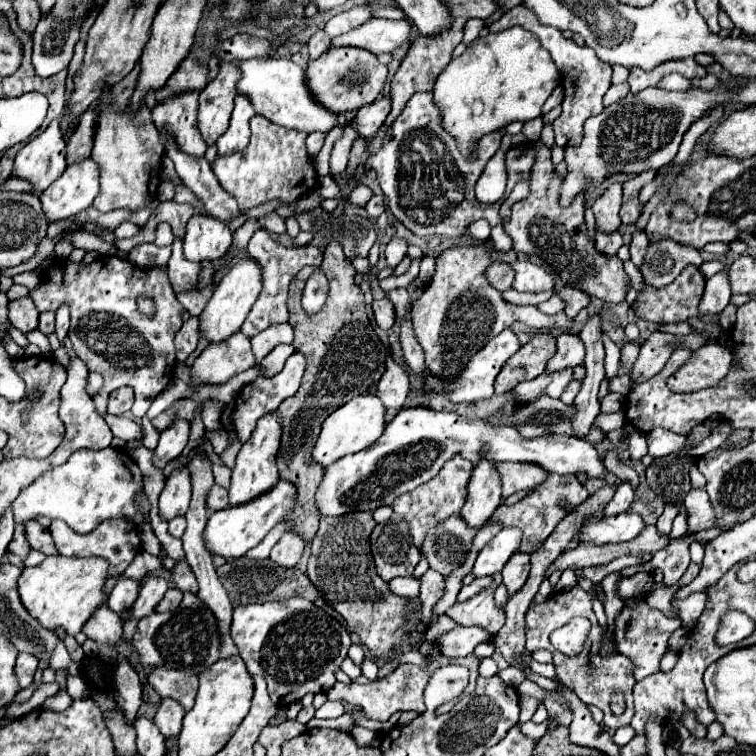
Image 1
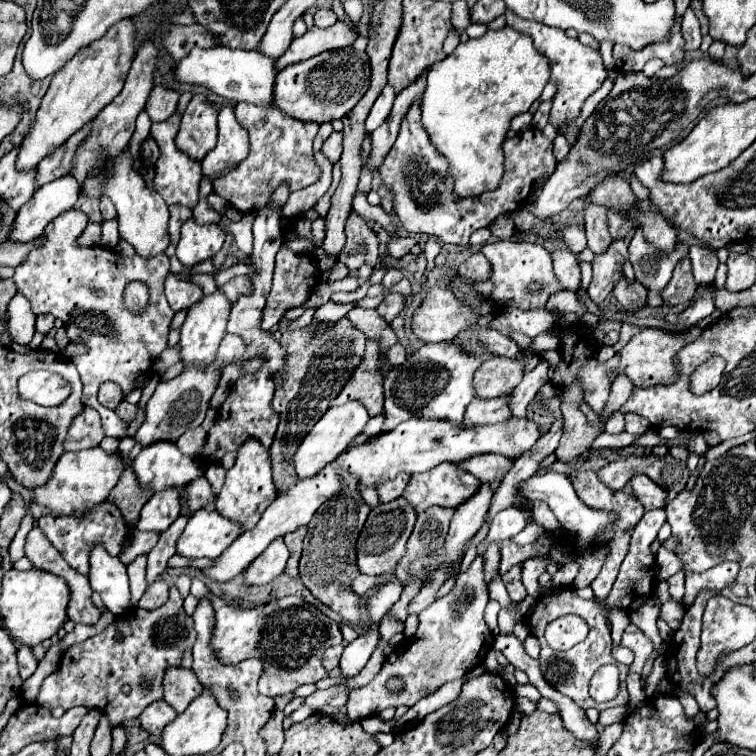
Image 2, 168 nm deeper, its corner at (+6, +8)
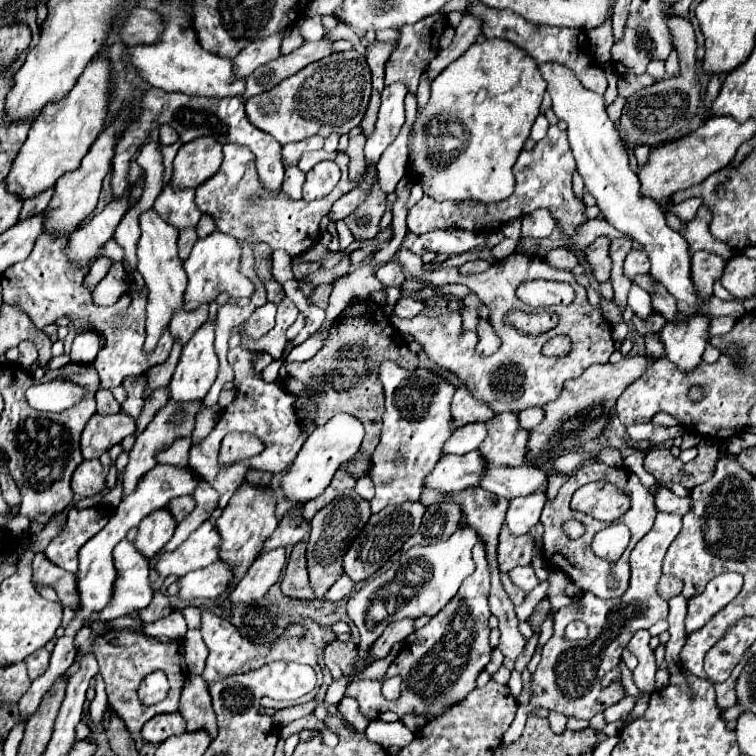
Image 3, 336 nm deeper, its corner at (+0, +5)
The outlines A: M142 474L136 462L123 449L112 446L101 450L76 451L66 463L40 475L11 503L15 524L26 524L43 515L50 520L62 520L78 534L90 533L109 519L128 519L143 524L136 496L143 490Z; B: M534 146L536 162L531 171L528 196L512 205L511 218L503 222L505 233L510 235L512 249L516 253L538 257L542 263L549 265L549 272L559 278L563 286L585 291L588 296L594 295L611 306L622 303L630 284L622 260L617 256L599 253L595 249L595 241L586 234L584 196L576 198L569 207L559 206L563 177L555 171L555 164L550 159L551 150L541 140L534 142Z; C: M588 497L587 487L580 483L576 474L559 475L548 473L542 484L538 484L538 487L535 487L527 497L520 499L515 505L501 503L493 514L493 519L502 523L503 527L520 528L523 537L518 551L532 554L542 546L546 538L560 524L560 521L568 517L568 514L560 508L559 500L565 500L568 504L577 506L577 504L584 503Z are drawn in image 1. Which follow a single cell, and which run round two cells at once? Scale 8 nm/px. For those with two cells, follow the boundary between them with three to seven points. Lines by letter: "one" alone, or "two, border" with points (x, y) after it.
A: one
B: one
C: one

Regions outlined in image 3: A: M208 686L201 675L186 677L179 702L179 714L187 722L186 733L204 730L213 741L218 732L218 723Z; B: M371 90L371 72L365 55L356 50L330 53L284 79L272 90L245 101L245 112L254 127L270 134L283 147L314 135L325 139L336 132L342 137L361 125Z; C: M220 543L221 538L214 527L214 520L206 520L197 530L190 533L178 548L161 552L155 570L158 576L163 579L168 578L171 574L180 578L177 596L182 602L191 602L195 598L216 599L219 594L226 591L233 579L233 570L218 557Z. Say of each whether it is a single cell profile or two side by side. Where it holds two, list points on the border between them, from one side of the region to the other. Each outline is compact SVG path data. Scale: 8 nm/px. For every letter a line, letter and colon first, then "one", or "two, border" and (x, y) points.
A: one
B: one
C: two, border (219, 559), (204, 567), (189, 571), (180, 578)

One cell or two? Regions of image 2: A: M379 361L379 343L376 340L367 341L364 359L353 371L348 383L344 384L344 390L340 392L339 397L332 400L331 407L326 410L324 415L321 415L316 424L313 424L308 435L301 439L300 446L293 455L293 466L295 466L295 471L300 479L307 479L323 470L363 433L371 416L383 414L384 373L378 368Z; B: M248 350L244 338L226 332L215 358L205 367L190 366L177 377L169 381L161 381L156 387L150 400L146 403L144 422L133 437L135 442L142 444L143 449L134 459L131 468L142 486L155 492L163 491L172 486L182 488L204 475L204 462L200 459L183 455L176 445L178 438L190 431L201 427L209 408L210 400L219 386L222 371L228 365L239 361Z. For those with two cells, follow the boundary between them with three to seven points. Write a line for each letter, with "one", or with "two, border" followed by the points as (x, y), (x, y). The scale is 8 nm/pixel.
A: two, border (331, 406), (357, 399), (371, 415)
B: two, border (175, 442), (154, 441), (149, 445), (143, 446)

